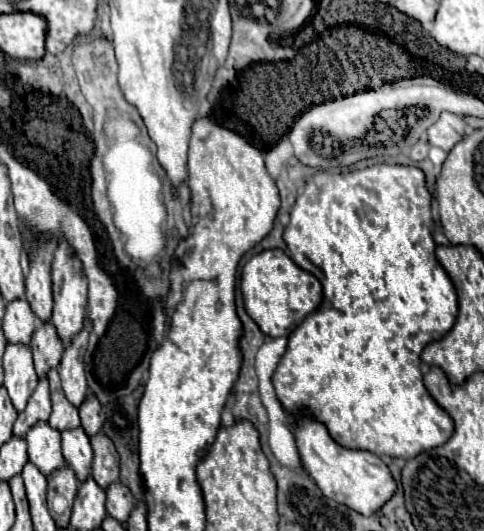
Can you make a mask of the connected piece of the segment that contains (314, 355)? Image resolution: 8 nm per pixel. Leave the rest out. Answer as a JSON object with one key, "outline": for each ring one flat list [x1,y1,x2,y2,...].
{"outline":[[376,164,372,168,364,170,354,170,348,174,334,174,334,172,316,172,312,180,306,182,306,188,302,196,298,196,292,214,290,214,290,224,284,230,284,240,288,246,290,258,304,268,306,272,314,274,324,288,324,300,322,304,290,334,288,338,288,348,274,370,272,384,276,388,276,396,288,416,294,420,302,416,304,412,310,414,316,422,322,422,330,436,344,448,352,450,368,450,378,456,390,456,390,458,404,458,410,460,418,456,420,452,432,450,436,446,442,446,454,432,454,422,446,414,444,408,434,402,434,398,428,394,428,390,422,384,422,372,420,372,420,352,426,344,442,338,456,320,458,314,458,296,454,290,454,284,450,282,450,276,442,266,436,262,436,242,432,238,432,216,430,216,430,194,424,186,424,172,416,166,392,166,392,164]]}

